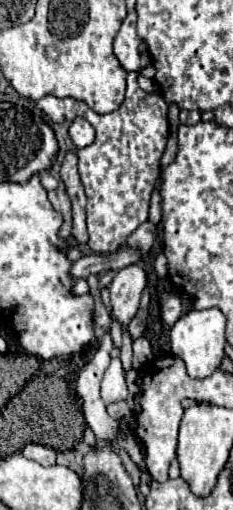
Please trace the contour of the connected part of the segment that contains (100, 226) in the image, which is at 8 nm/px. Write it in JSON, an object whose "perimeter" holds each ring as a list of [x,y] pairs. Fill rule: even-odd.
{"perimeter":[[[137,73],[127,75],[129,87],[119,109],[107,115],[95,115],[83,101],[65,97],[43,97],[37,101],[53,123],[83,117],[95,127],[95,141],[78,150],[78,172],[87,193],[87,229],[89,247],[95,253],[113,253],[125,245],[125,239],[149,215],[151,189],[159,177],[159,163],[167,143],[167,103],[157,93],[147,93],[137,85]]]}

